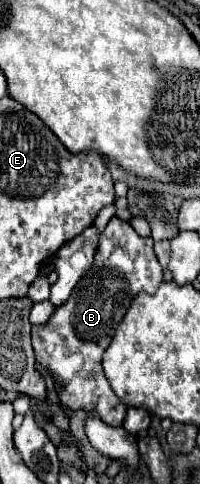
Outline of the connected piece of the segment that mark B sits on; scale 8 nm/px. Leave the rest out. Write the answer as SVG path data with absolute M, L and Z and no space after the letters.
M112 217L102 231L92 267L96 267L96 273L78 281L70 299L54 309L50 321L32 327L32 347L36 353L36 365L54 379L60 405L72 411L94 413L104 423L122 427L128 407L116 399L102 369L102 355L112 343L112 335L136 295L140 291L152 295L164 281L164 269L154 253L152 239L140 237L130 221L118 217Z

